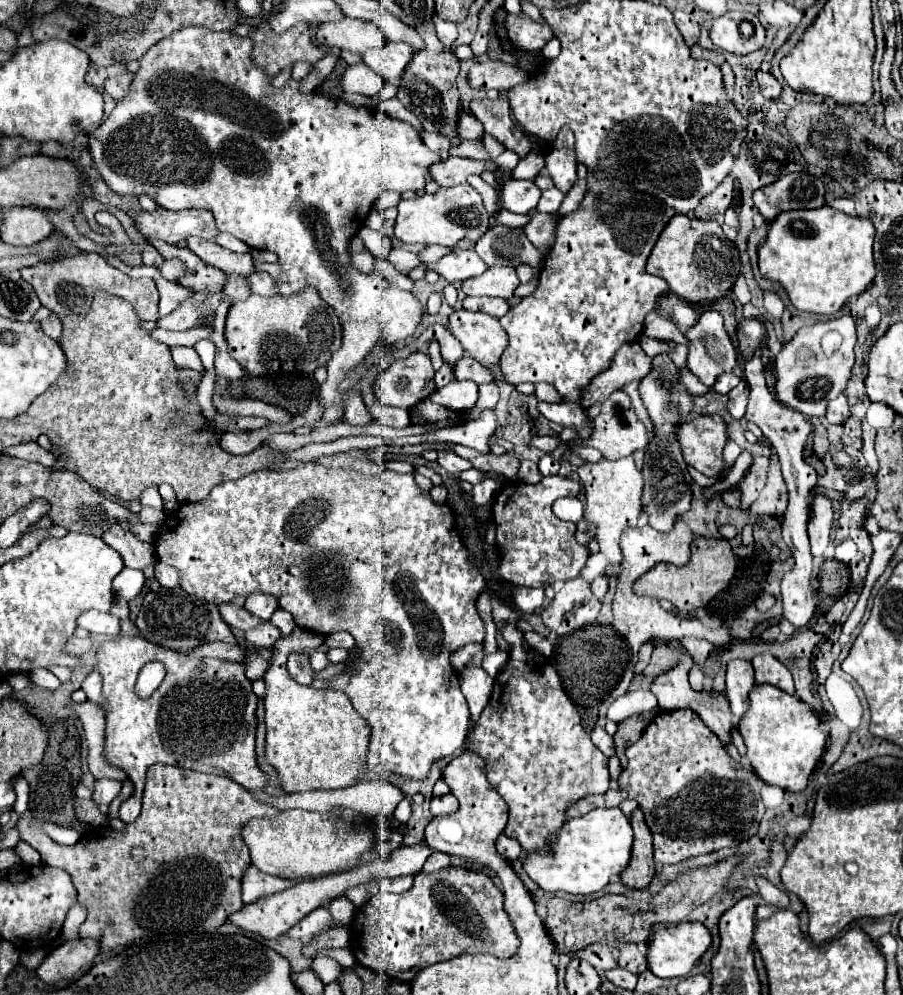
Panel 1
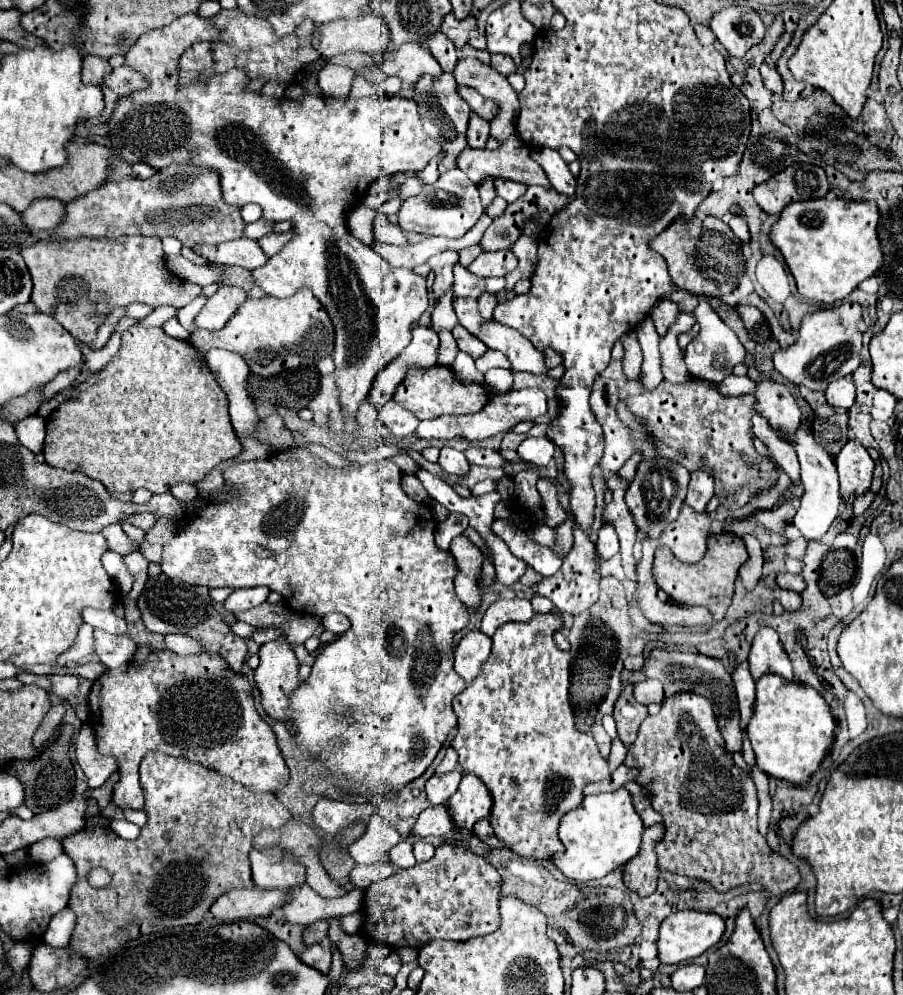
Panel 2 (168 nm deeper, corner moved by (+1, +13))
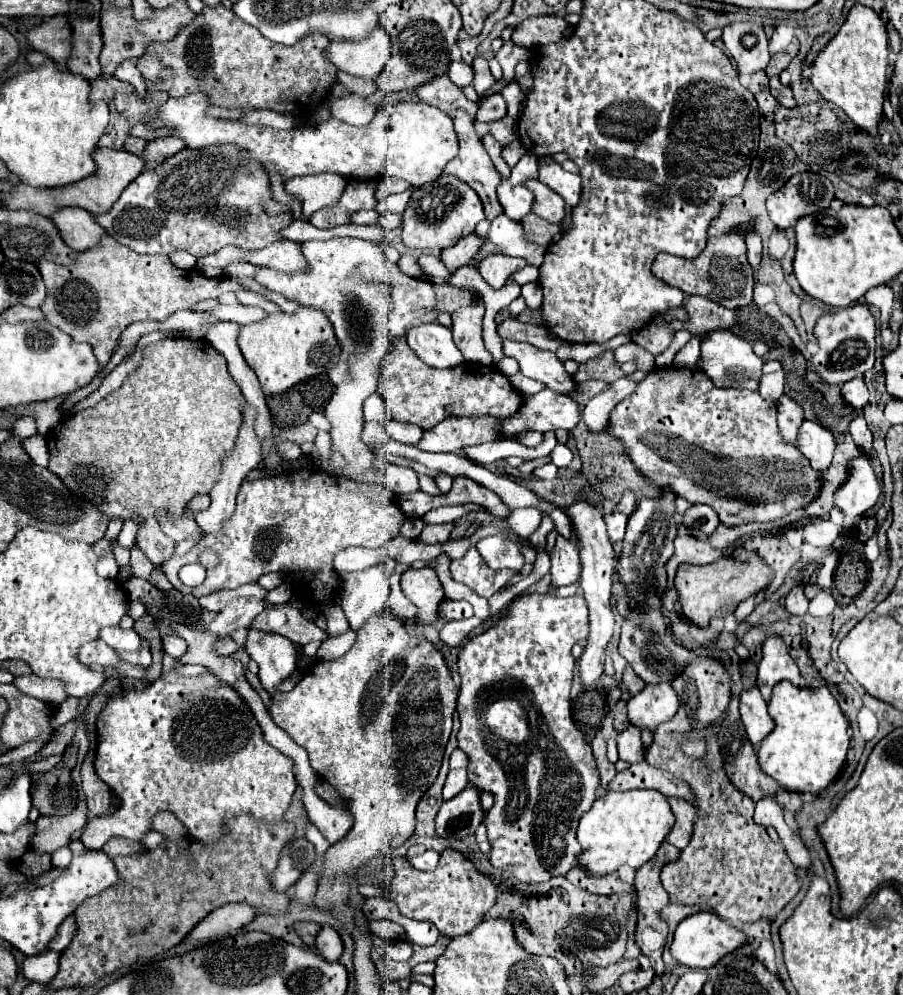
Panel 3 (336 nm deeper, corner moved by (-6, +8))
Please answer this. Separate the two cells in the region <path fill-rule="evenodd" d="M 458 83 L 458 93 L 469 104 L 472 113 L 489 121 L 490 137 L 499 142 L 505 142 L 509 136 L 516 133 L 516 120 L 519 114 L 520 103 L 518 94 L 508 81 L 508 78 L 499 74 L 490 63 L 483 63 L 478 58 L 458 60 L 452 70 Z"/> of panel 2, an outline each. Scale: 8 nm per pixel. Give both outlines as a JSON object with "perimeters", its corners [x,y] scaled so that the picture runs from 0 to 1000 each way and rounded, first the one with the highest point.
{"perimeters":[[[[529,58],[507,60],[507,64],[504,65],[501,73],[507,85],[520,86],[529,94],[533,94],[533,97],[549,103],[551,109],[549,118],[546,118],[545,122],[542,122],[543,138],[557,144],[564,137],[571,134],[571,121],[575,115],[576,104],[574,94],[568,89],[561,77],[553,74],[550,70],[545,68],[543,63],[535,63]]],[[[507,85],[507,93],[519,105],[523,114],[538,122],[545,122],[546,118],[549,118],[551,109],[548,102],[533,97],[533,94],[520,86]]]]}

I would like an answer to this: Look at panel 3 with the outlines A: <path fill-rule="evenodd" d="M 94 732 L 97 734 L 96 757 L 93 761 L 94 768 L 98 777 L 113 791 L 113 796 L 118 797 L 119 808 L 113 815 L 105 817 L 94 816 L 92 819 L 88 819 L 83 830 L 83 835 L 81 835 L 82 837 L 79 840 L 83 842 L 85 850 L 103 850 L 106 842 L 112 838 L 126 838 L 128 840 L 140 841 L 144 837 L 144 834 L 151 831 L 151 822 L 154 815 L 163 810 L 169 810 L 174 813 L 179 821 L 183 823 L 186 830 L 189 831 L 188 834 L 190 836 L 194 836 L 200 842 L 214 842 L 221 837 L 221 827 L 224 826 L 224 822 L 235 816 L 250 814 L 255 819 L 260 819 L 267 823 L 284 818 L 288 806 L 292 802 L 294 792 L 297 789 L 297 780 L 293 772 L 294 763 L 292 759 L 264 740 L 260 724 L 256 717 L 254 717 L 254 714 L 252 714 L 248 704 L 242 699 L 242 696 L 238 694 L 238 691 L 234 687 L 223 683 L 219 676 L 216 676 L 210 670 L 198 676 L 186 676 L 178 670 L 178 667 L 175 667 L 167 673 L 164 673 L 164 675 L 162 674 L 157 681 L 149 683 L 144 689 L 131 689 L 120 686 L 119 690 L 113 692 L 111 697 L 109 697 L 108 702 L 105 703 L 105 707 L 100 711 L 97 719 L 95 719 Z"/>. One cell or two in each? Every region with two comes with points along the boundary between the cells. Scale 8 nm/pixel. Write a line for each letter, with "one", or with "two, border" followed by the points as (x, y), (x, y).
A: one

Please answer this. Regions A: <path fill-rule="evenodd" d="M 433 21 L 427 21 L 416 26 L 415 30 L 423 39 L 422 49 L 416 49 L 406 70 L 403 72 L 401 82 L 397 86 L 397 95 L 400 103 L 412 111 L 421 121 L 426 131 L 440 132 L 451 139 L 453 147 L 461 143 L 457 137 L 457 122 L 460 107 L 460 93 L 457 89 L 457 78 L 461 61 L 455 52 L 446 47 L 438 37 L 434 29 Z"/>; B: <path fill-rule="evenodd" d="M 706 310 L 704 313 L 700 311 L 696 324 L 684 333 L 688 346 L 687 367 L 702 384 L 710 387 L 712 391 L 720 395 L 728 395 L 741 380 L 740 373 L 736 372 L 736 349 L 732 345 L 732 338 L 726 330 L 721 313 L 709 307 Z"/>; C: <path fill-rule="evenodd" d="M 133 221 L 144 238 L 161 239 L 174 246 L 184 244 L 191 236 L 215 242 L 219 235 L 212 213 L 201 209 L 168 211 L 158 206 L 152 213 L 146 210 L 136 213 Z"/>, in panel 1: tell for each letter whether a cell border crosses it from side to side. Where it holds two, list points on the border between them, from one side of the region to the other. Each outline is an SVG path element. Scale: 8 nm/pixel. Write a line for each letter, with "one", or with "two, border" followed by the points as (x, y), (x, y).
A: one
B: two, border (735, 371), (721, 373), (710, 387)
C: one

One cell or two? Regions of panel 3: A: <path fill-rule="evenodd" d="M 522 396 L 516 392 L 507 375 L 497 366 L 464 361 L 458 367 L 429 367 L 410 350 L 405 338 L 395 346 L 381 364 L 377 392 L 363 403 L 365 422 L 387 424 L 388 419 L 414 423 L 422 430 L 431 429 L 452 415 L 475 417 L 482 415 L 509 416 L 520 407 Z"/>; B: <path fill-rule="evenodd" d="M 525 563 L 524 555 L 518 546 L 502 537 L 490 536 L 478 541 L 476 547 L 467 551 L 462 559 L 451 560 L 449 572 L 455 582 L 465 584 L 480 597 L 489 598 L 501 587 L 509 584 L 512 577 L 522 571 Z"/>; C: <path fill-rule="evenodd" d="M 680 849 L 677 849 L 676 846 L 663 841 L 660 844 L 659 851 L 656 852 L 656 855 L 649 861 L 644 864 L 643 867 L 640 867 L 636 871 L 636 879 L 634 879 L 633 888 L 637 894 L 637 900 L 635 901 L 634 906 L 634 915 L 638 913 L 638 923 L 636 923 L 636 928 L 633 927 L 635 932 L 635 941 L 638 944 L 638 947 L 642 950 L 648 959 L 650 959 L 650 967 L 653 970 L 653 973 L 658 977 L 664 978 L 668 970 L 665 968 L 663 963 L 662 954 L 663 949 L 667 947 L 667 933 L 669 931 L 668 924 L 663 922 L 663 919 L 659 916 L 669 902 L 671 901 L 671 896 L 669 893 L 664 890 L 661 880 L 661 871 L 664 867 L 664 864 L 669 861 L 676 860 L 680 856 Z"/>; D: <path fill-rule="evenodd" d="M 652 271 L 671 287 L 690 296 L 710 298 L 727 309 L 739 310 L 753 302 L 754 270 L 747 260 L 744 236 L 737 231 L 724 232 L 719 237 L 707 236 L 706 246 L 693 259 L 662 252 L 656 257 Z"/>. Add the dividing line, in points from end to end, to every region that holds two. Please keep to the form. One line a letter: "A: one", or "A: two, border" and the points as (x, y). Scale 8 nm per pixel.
A: two, border (376, 392), (385, 402), (388, 418)
B: two, border (477, 547), (479, 555), (491, 568), (510, 569), (517, 573)
C: one
D: one

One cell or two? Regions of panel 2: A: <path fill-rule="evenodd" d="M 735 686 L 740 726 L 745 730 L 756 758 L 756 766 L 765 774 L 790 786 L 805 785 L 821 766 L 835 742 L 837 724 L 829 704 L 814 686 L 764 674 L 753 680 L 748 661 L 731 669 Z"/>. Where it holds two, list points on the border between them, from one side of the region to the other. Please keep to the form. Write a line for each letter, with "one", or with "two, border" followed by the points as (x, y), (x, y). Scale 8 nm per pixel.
A: two, border (756, 681), (753, 715), (745, 729)

